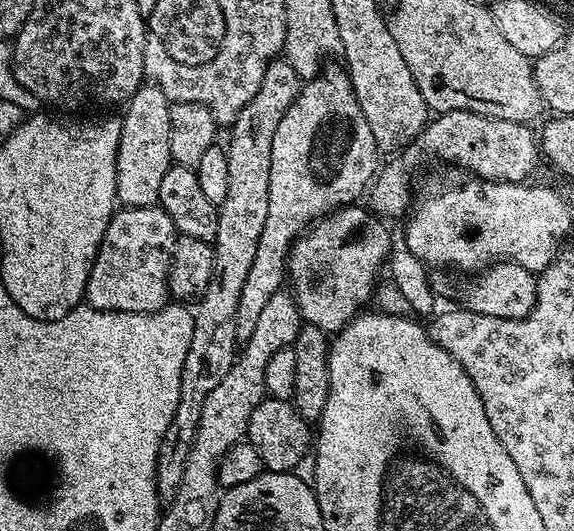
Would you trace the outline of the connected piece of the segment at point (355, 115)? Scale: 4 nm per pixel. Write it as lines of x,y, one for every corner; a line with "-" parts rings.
322,67
316,77
300,85
296,102
289,107
287,114
283,114
279,127
275,130
275,138
271,142
271,186
267,222
263,226
263,234
259,234
259,250
255,250
251,274
247,274
243,291
239,293
239,310
235,318
238,341
244,342
251,338
251,330
255,330
255,322
267,301
271,299
271,294
282,291
287,280
289,249
297,237
336,208
352,205
356,201
353,199
364,188
366,191
367,185
374,179
379,168
377,156
379,157
379,149
375,134
371,134
367,118
363,118
363,110
355,98
349,73
344,67

